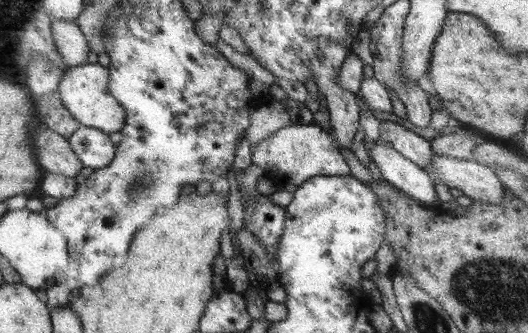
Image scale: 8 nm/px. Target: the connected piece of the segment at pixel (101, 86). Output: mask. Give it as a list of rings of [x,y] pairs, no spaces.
[[[87,62],[84,65],[65,69],[56,92],[59,93],[64,108],[80,125],[95,128],[111,135],[113,132],[120,132],[123,129],[126,112],[123,106],[109,94],[108,86],[109,68],[99,63]]]

